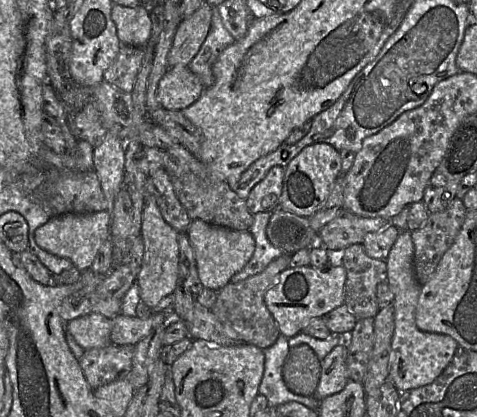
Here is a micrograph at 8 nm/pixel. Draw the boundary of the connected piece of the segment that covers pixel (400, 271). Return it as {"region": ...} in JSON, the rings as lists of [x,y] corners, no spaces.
{"region":[[[411,231],[399,233],[386,258],[386,281],[394,294],[394,332],[391,341],[388,378],[399,392],[430,384],[452,360],[459,345],[451,336],[421,331],[415,322],[415,312],[421,284],[414,271],[414,244]]]}

